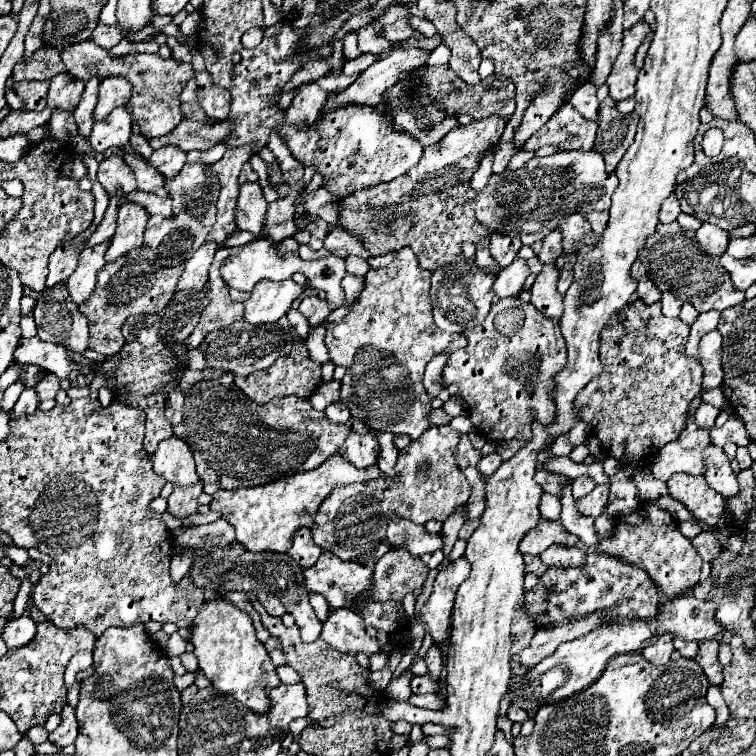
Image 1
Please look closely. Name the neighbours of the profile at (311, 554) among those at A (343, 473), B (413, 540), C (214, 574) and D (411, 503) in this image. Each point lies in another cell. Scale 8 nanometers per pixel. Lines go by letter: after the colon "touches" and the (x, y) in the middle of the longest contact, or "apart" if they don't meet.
A: touches (293, 534)
B: apart
C: touches (295, 560)
D: touches (313, 539)

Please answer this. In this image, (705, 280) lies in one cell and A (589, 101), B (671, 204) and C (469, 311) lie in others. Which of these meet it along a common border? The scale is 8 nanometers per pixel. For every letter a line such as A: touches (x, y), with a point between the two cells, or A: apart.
A: apart
B: touches (667, 223)
C: apart

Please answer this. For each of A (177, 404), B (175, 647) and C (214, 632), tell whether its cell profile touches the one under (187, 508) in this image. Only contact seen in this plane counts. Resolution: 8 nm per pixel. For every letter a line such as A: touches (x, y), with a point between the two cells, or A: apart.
A: touches (203, 484)
B: apart
C: apart

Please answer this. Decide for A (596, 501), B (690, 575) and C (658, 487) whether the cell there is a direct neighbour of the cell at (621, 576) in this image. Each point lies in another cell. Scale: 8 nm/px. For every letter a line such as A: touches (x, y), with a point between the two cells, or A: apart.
A: apart
B: touches (632, 564)
C: apart

